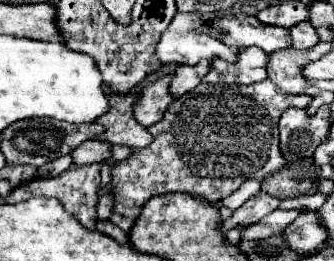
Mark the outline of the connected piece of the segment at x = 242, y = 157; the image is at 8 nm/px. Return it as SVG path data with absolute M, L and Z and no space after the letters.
M268 79L252 85L236 85L228 87L224 83L208 85L200 83L180 99L176 99L164 113L164 117L150 125L148 131L152 133L154 141L144 149L132 149L130 157L124 161L112 161L112 211L120 213L124 217L136 219L140 215L142 203L148 201L148 197L154 195L166 195L166 193L188 193L192 197L198 197L208 203L222 201L246 179L264 181L266 175L276 173L284 165L284 157L278 149L278 117L288 107L308 107L310 97L308 95L290 95L282 93L278 87L272 87Z

